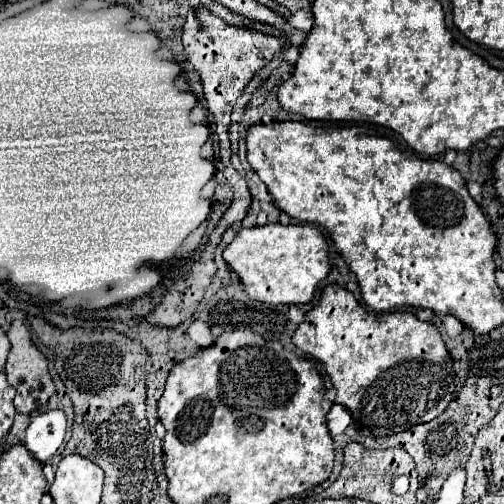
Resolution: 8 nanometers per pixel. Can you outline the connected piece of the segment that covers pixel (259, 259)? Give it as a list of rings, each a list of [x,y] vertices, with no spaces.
[[[266,224],[266,226],[254,226],[254,228],[242,228],[236,238],[226,246],[224,260],[228,266],[238,274],[240,282],[246,286],[246,294],[252,300],[266,302],[266,304],[308,304],[314,300],[314,294],[318,290],[318,284],[328,276],[330,272],[330,256],[328,256],[328,244],[322,236],[322,232],[316,226],[282,226],[282,224]]]

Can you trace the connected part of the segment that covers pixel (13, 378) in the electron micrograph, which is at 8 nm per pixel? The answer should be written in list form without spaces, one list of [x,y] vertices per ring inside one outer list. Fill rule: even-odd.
[[[14,320],[12,322],[12,326],[8,330],[8,338],[10,338],[12,348],[10,348],[10,354],[8,354],[8,362],[6,362],[6,370],[4,372],[8,376],[8,382],[16,388],[14,406],[22,414],[32,414],[32,412],[40,410],[42,406],[46,406],[46,402],[54,394],[54,382],[52,382],[50,374],[48,374],[48,360],[32,344],[30,332],[28,332],[28,328],[20,320]]]

